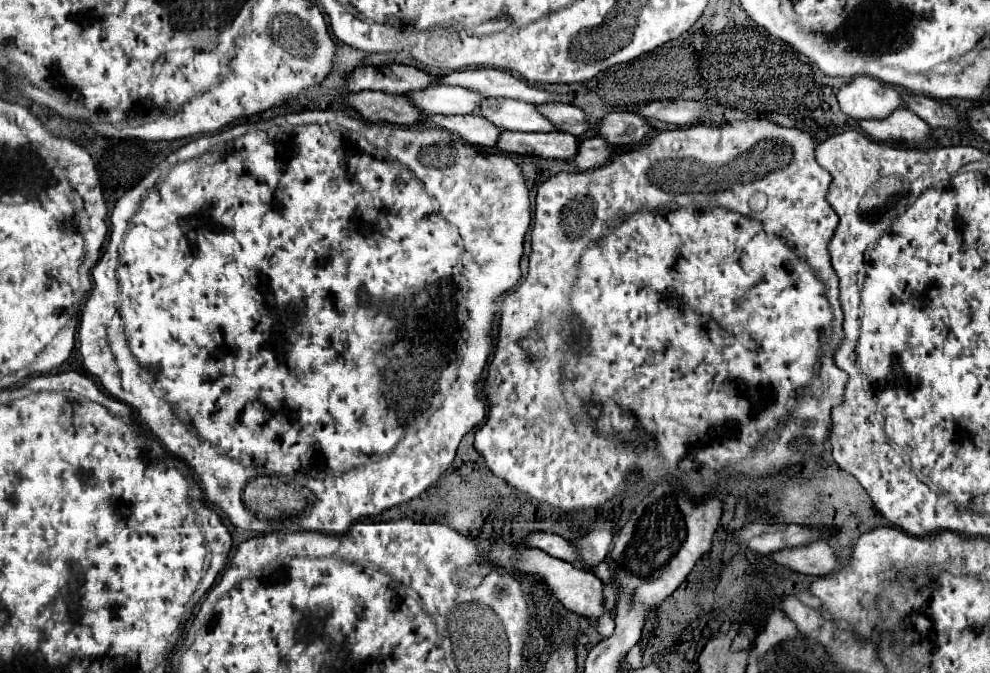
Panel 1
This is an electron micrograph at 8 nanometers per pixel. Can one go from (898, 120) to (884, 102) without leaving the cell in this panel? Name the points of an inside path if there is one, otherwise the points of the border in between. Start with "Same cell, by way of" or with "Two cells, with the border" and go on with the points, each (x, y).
Two cells, with the border (856, 120), (884, 119), (893, 111), (896, 111), (901, 107), (905, 107)

